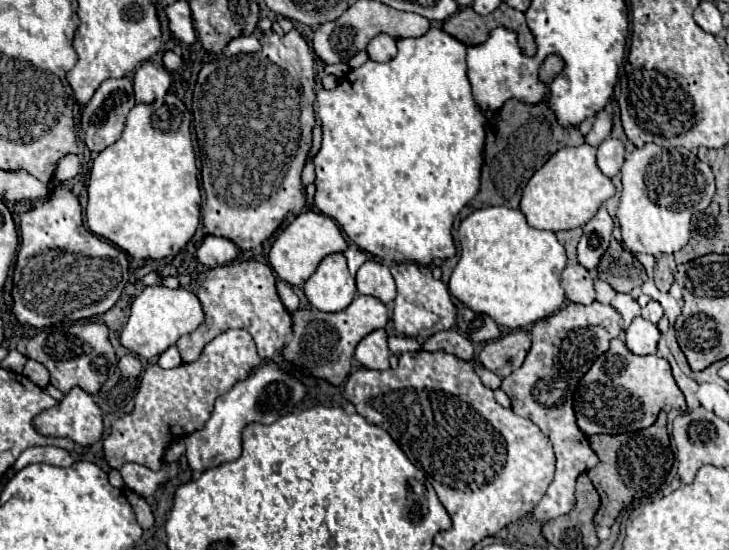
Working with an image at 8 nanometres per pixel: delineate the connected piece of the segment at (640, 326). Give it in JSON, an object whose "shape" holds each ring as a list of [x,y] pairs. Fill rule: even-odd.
{"shape":[[[640,316],[634,318],[626,330],[626,346],[630,352],[634,352],[638,356],[656,354],[658,338],[660,338],[660,330],[652,322],[648,322]]]}

